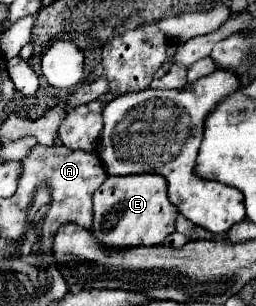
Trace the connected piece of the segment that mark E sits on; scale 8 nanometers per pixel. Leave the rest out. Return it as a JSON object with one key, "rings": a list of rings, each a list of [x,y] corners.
{"rings":[[[125,175],[107,177],[93,193],[93,227],[95,239],[105,247],[123,249],[135,245],[161,245],[175,231],[179,209],[167,199],[167,183],[161,175]]]}

